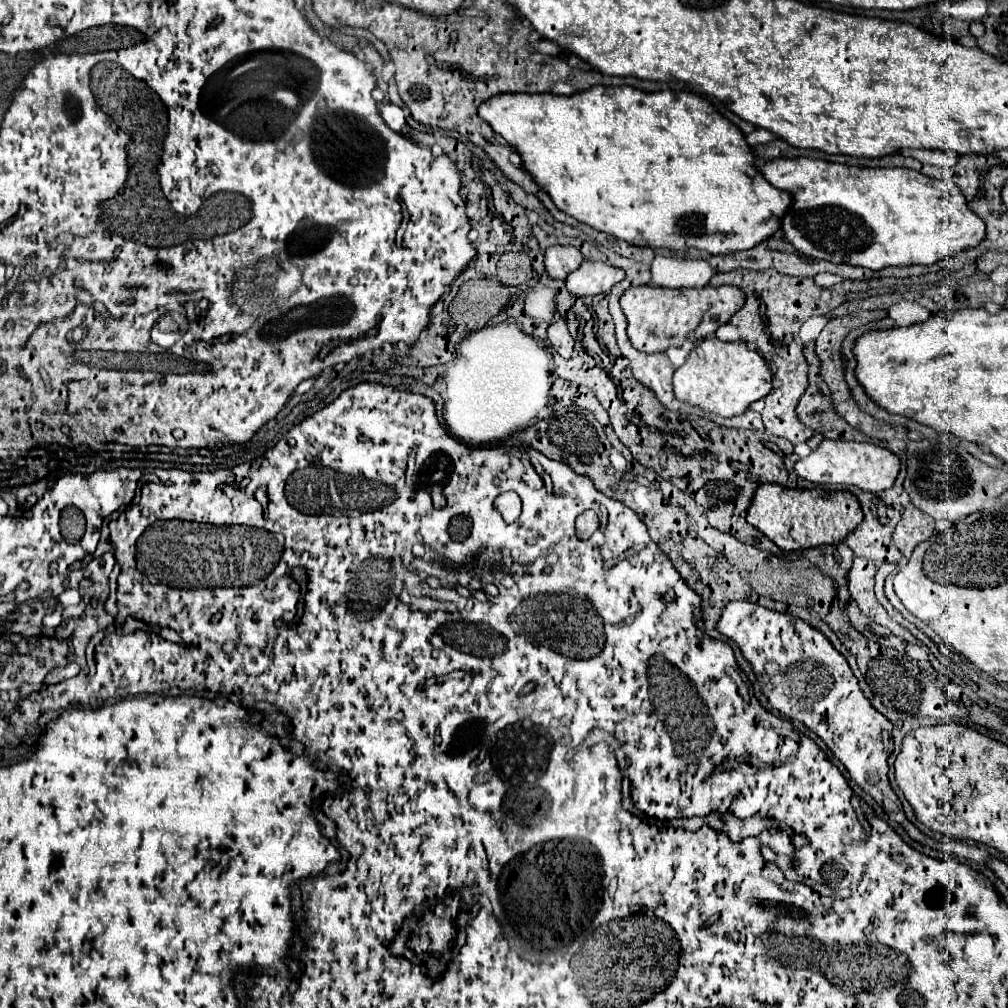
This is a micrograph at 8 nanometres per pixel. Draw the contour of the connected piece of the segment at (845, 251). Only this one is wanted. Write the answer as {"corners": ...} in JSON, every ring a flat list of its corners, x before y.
{"corners":[[776,158,760,166,760,172,774,188,786,190,794,196,794,204,782,218,784,238,806,256,818,260,852,264,870,270,882,270,886,266,934,264,960,250,976,248,986,238,984,220,970,210,966,196,954,182,928,178,916,170,856,168,818,158]]}

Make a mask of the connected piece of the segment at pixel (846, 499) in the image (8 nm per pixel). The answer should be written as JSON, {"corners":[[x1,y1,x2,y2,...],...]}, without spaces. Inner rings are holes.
{"corners":[[760,484,746,512,746,522,768,536,780,550,804,550,816,544,844,540,844,536,848,536,848,532,852,532,862,518,862,508,856,496,850,496,848,490,800,490,780,484]]}

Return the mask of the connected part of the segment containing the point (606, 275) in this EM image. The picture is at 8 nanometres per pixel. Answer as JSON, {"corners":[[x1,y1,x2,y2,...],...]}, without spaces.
{"corners":[[584,260,580,268,566,278,566,288,574,296,594,296,600,292,610,292,610,288,624,278,622,268,614,268,608,262]]}

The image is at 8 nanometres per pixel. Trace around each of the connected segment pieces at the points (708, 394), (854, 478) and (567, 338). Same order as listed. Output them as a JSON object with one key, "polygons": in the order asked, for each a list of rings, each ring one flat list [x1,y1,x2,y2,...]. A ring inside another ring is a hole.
{"polygons":[[[716,336,700,340,690,352,684,366,674,372,676,398,720,416,742,414,752,402,764,398,772,390,772,370,768,362,746,342,722,342]],[[824,440,816,450,806,458,796,462,796,474,814,484,842,484,858,486,868,492,880,492,892,488,900,470,900,458,876,444,870,442,844,442,844,440]],[[556,320,550,328,548,328,548,340,554,346,554,350,562,356,562,358,570,358,572,356,572,348,574,348,574,338,568,332,568,326,564,320]]]}

